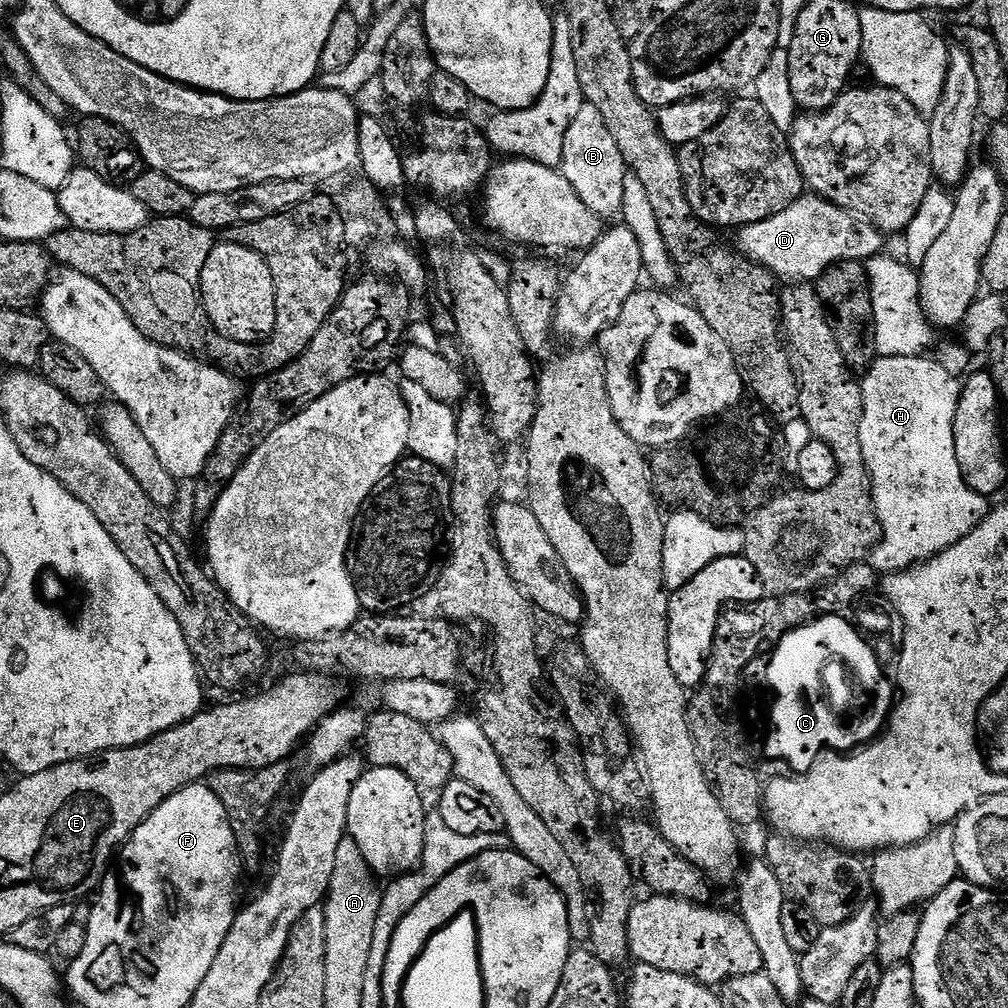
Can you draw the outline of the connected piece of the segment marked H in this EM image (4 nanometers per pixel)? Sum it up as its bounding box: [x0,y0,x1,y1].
[860,354,989,574]

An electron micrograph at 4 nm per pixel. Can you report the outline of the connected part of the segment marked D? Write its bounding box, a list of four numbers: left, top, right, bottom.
[738,194,886,282]

